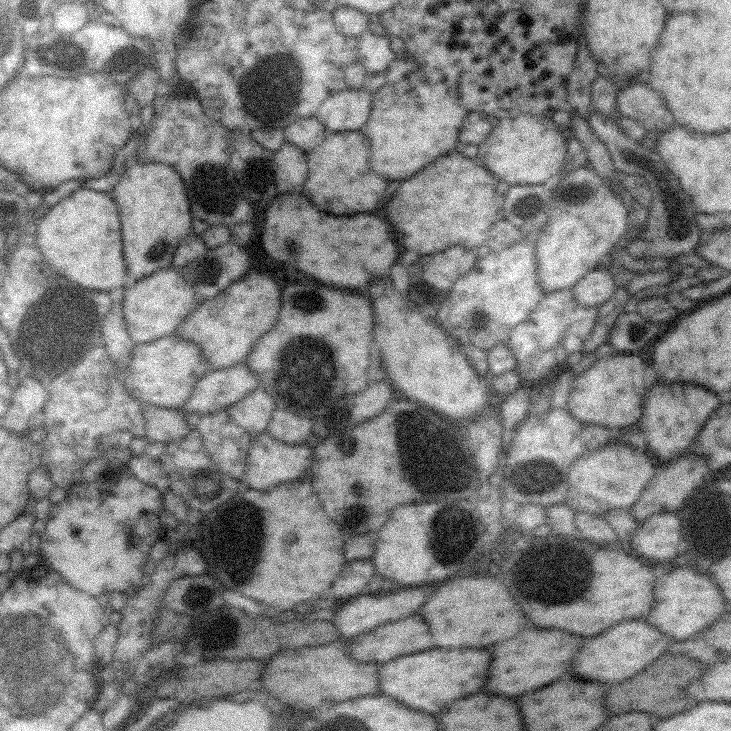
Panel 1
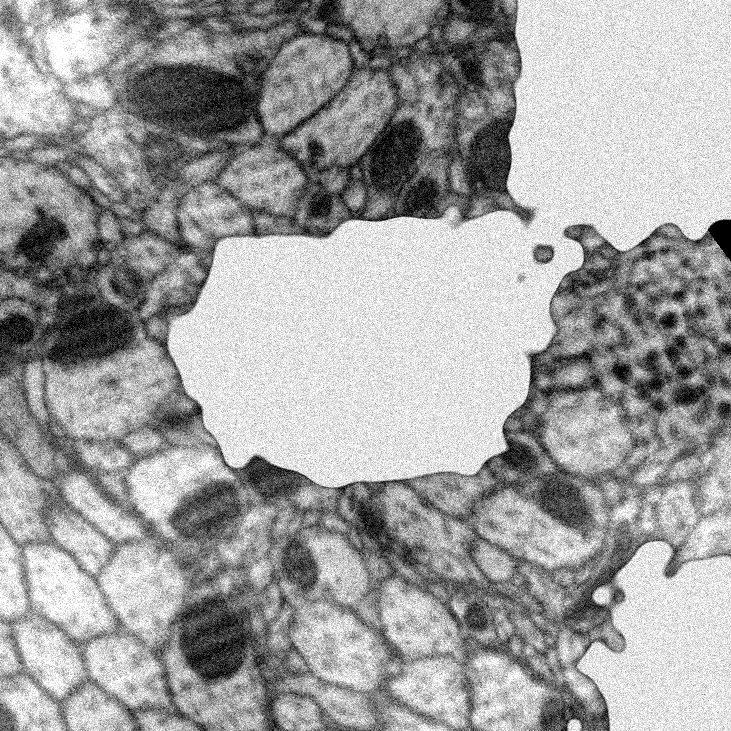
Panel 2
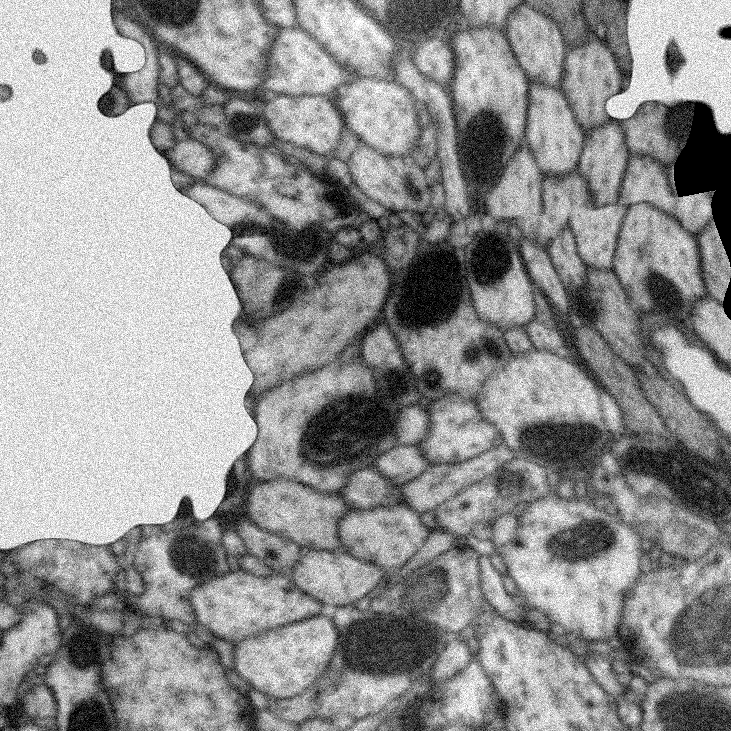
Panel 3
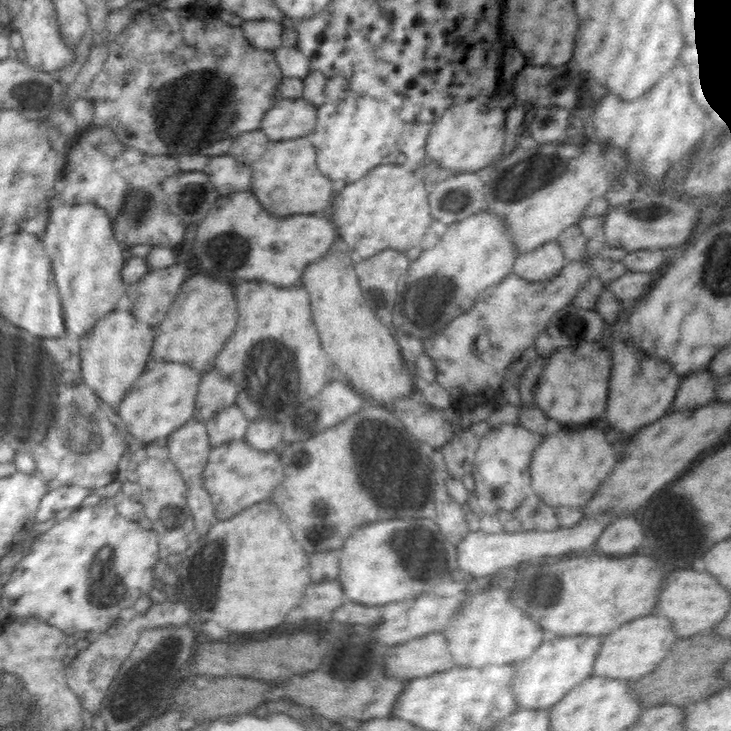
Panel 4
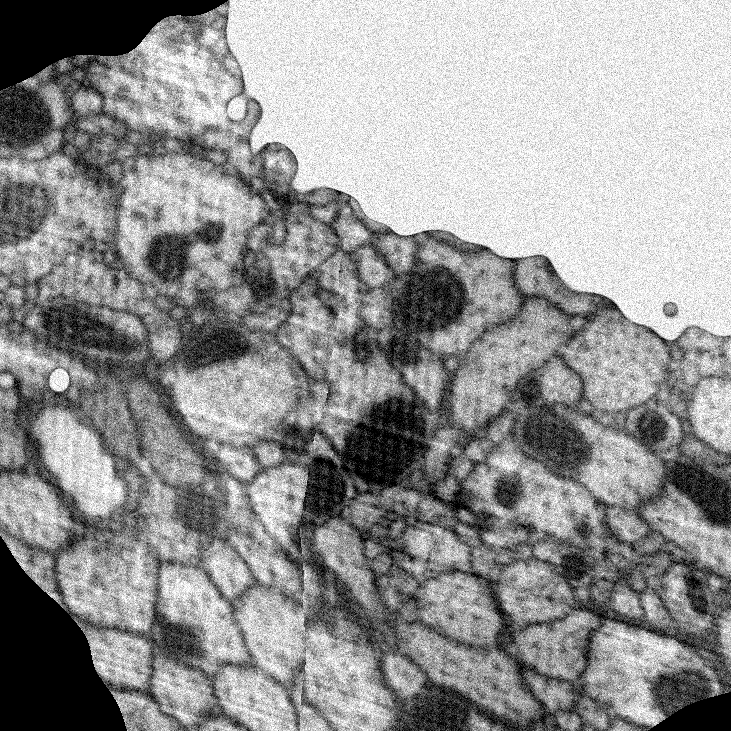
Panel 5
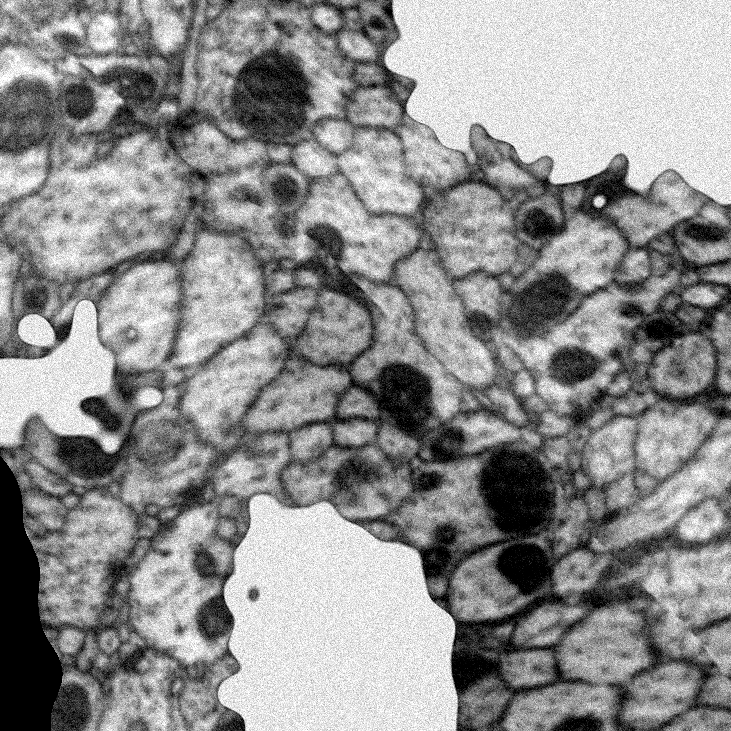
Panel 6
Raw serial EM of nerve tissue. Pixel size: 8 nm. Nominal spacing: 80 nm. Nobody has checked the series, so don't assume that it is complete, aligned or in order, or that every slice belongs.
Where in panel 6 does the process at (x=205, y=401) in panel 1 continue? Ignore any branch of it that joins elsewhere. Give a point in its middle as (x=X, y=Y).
(x=360, y=403)

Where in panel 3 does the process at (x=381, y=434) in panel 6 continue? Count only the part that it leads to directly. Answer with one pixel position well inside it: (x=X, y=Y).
(x=411, y=425)

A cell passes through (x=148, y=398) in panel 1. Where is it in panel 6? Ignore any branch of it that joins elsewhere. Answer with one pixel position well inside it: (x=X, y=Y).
(x=306, y=394)

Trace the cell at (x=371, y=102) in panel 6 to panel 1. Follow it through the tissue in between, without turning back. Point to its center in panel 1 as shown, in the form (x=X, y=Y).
(x=351, y=109)

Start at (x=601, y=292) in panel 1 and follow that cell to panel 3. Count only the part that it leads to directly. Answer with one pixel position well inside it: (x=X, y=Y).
(x=193, y=158)

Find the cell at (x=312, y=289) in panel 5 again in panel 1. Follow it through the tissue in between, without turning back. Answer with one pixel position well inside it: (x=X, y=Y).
(x=269, y=464)

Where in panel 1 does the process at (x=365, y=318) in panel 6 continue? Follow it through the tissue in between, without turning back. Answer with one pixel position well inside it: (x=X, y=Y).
(x=226, y=326)

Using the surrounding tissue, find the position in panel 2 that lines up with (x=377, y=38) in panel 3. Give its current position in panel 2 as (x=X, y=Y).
(x=374, y=726)

